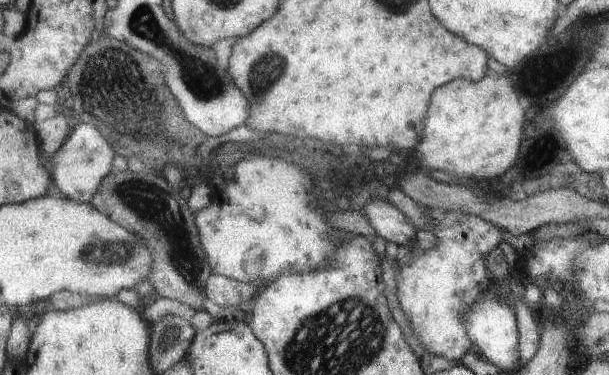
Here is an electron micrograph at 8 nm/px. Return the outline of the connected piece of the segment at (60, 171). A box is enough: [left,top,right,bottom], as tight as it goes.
[51,123,115,204]

